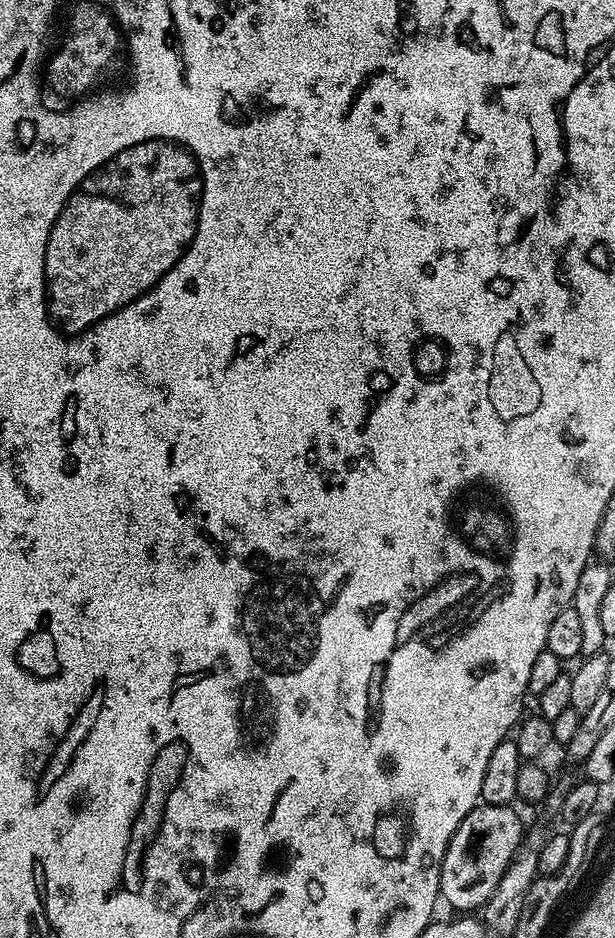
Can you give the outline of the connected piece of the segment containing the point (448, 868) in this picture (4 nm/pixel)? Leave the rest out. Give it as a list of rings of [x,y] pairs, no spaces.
[[[481,802],[462,818],[454,838],[450,838],[440,871],[440,894],[443,903],[457,908],[460,911],[457,913],[472,914],[475,908],[476,911],[483,909],[515,860],[520,841],[526,836],[526,827],[514,809],[507,804]]]

